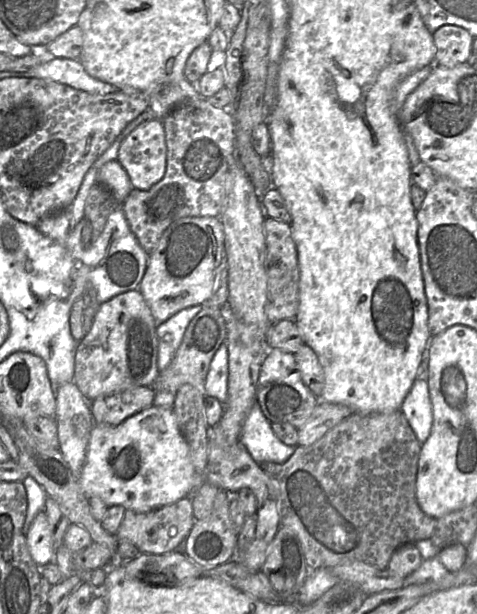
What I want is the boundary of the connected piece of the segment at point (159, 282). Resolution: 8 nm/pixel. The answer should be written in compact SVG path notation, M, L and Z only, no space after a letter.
M184 217L174 221L149 254L148 266L139 285L157 324L182 309L208 301L225 264L225 235L219 217Z

